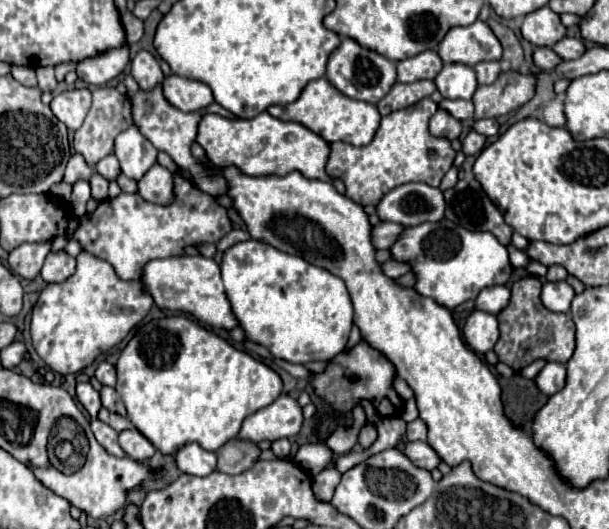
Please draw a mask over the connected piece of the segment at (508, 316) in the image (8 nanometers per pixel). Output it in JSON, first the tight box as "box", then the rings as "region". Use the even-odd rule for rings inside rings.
{"box":[494,277,574,371],"region":[[[524,277],[512,285],[512,299],[510,305],[498,313],[498,323],[500,323],[500,339],[494,347],[498,359],[506,365],[510,365],[514,371],[524,369],[526,365],[534,363],[536,359],[544,361],[558,361],[558,363],[568,363],[574,349],[574,323],[570,315],[566,313],[552,313],[548,311],[542,301],[540,301],[540,279],[538,277]]]}

